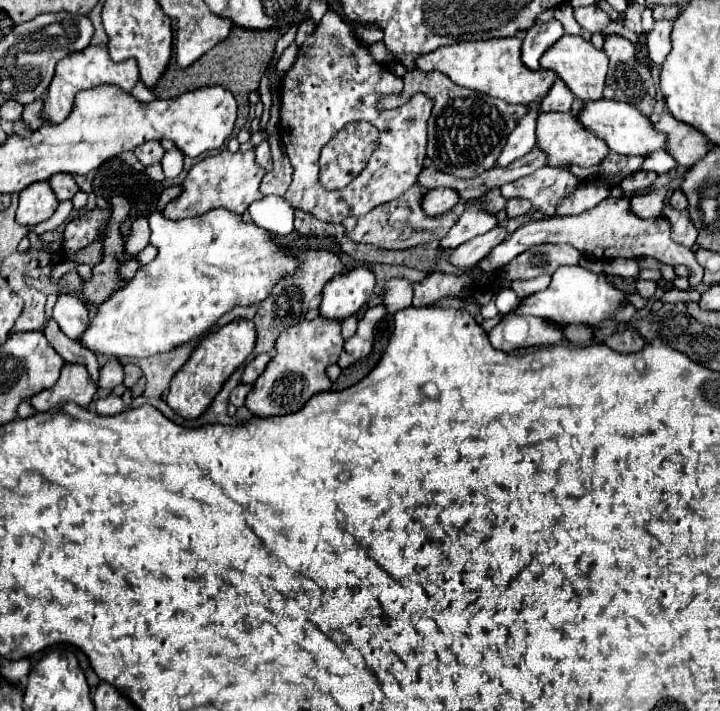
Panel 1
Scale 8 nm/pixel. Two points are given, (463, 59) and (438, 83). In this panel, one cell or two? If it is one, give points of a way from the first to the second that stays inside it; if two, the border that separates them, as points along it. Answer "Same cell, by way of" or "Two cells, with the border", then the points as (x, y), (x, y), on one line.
Two cells, with the border (414, 68), (426, 72), (440, 71), (448, 75), (453, 83), (461, 87), (502, 99), (507, 101), (507, 103), (527, 106)

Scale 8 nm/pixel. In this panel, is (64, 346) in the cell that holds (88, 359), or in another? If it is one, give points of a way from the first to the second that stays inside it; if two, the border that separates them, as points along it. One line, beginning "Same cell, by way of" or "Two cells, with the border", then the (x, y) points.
Same cell, by way of (88, 358)

